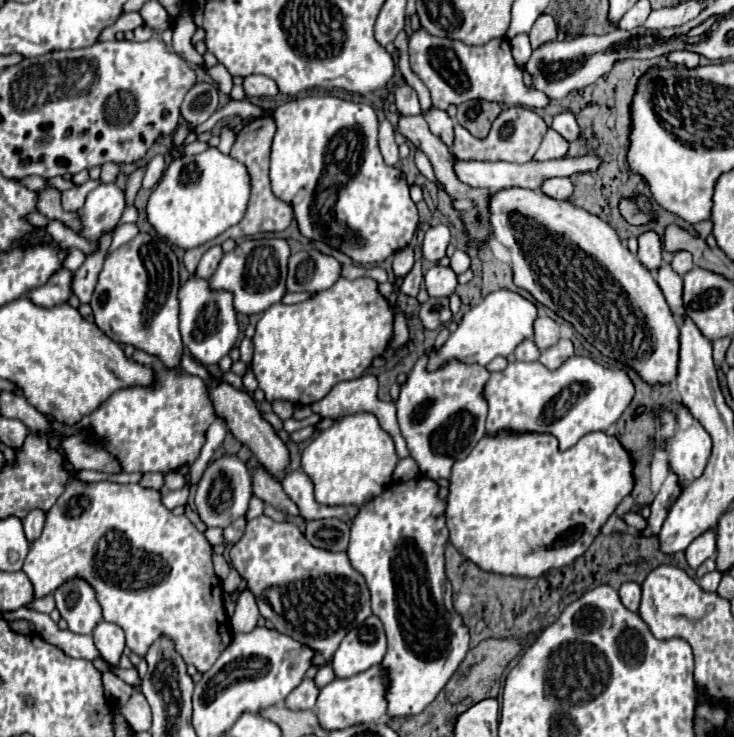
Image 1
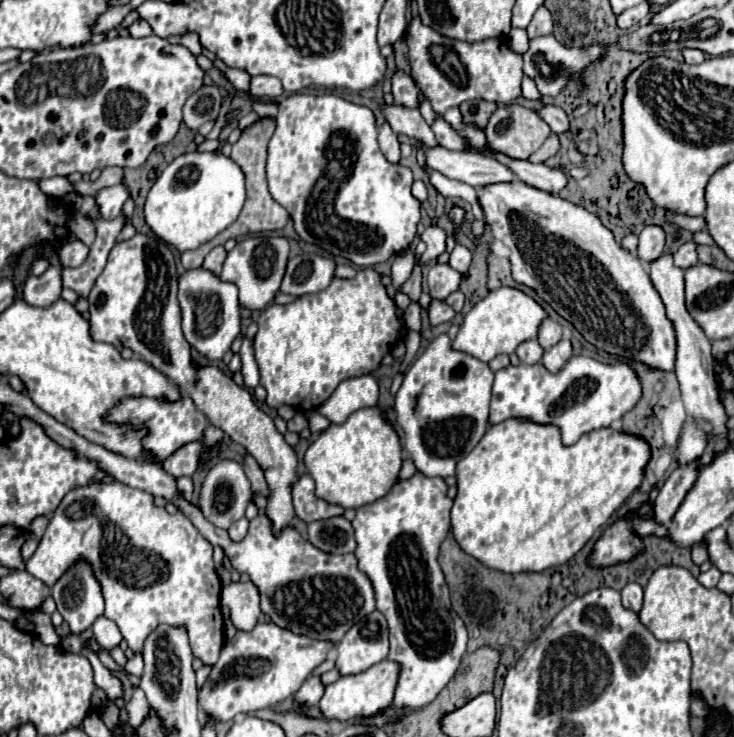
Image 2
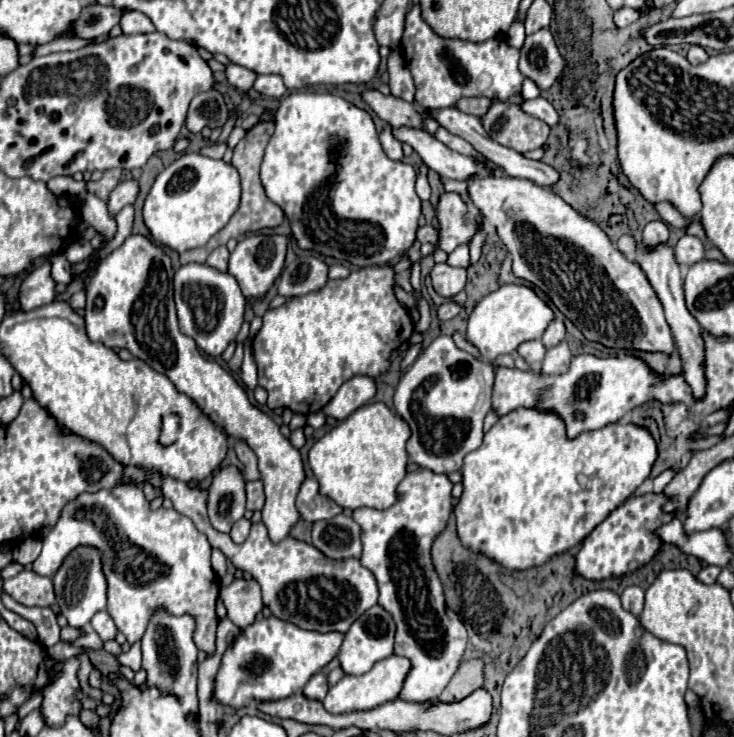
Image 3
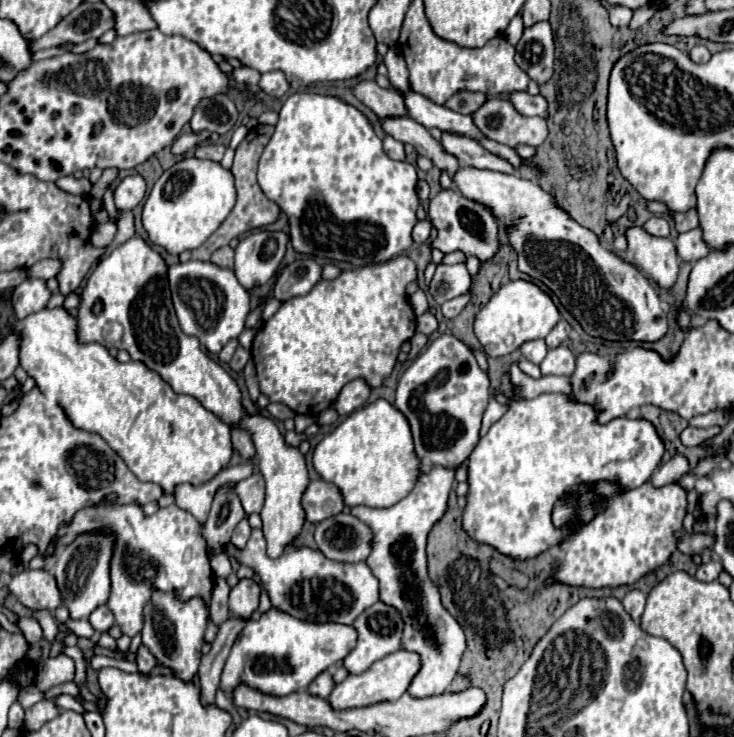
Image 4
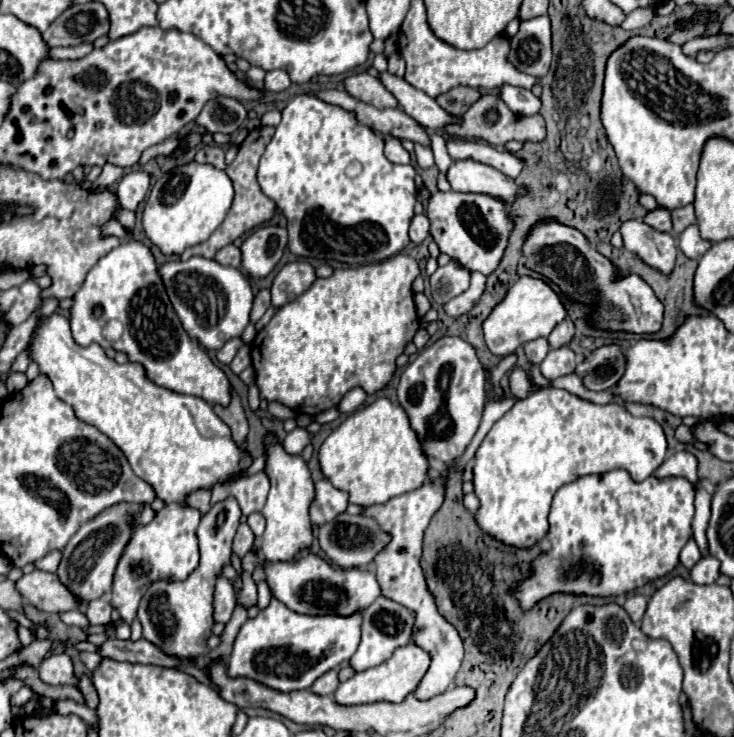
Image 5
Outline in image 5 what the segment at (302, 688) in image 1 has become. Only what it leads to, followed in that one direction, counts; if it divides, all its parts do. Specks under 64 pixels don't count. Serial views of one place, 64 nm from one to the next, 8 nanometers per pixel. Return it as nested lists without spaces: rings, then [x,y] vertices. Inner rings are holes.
[[[334,668],[332,672],[326,672],[324,676],[320,676],[320,678],[312,684],[310,690],[316,692],[316,694],[320,694],[320,696],[332,696],[332,694],[336,692],[338,684],[340,684],[340,680],[338,680],[338,670]]]

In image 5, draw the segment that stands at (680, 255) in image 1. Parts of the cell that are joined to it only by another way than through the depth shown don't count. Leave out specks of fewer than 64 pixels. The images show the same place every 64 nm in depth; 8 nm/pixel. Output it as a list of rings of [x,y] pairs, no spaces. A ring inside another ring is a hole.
[[[692,224],[688,226],[682,234],[680,234],[680,250],[688,256],[688,258],[700,258],[704,252],[708,252],[710,248],[710,242],[708,240],[702,240],[700,236],[700,230],[698,230],[698,224]]]

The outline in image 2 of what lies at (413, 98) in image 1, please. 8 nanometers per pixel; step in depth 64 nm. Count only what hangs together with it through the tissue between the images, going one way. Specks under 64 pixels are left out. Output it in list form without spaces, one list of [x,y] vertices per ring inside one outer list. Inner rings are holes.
[[[400,68],[394,70],[392,76],[392,96],[396,104],[404,104],[408,108],[418,108],[418,88],[414,80]]]

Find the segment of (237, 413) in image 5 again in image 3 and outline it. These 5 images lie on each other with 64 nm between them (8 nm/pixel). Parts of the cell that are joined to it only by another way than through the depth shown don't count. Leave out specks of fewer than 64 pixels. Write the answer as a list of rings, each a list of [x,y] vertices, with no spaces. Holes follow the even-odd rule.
[[[234,440],[234,450],[238,460],[244,464],[244,472],[246,472],[246,480],[256,480],[260,478],[258,466],[256,466],[256,454],[252,452],[252,448],[246,444],[246,440]]]

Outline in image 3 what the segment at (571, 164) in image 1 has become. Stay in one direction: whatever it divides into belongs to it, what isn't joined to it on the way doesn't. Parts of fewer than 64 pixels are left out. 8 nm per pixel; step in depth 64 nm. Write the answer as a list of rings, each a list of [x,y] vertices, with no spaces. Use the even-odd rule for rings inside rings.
[[[400,126],[400,128],[392,128],[392,134],[396,136],[396,140],[410,144],[420,154],[420,158],[428,164],[428,168],[436,170],[444,178],[466,180],[472,174],[490,172],[484,166],[476,164],[474,160],[468,160],[468,156],[460,156],[458,152],[452,152],[422,128]]]

